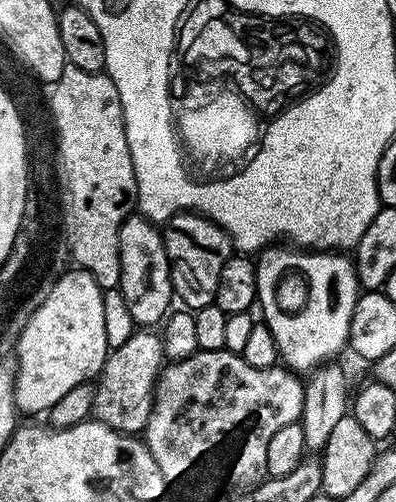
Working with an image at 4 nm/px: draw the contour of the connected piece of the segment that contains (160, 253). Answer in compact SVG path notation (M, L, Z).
M131 215L122 224L120 229L120 279L117 289L124 297L135 326L161 326L171 312L170 301L175 300L174 284L170 278L170 264L164 247L162 229L147 217Z

